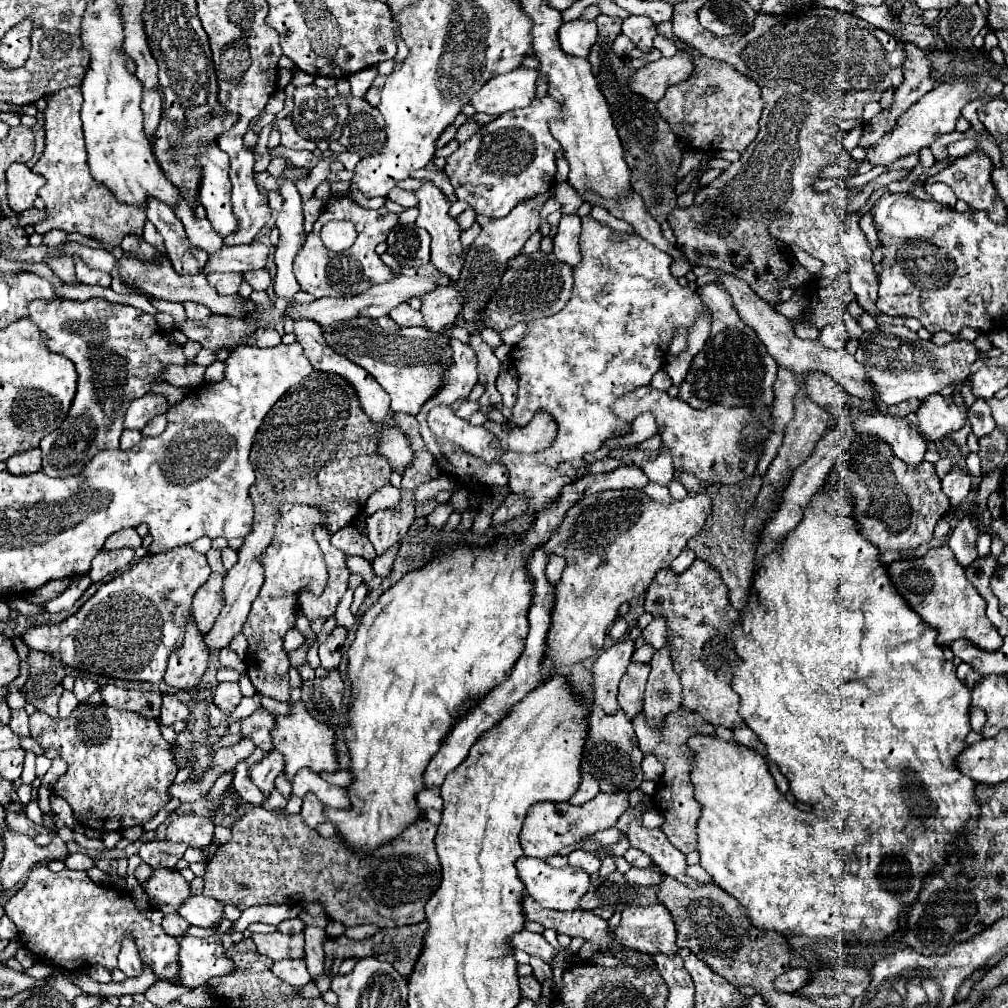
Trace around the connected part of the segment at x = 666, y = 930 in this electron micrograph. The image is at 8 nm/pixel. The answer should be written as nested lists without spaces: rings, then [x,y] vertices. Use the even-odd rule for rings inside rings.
[[[660,903],[624,907],[622,921],[614,931],[614,939],[648,955],[674,955],[678,951],[672,915]]]

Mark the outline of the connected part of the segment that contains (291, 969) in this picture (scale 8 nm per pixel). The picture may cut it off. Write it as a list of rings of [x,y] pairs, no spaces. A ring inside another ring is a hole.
[[[282,959],[282,961],[276,961],[272,965],[272,973],[286,981],[288,985],[300,989],[304,987],[308,981],[310,981],[310,973],[306,971],[306,963],[304,959]]]

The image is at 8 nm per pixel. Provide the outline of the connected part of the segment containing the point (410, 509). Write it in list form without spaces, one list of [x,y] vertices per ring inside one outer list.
[[[402,489],[400,503],[392,509],[378,509],[374,515],[366,519],[366,535],[372,541],[378,555],[382,555],[388,547],[398,543],[398,539],[408,531],[414,521],[414,493]]]

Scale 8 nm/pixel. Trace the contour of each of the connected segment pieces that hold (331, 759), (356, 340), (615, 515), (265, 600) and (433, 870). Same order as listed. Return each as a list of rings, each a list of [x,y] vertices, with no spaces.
[[[288,701],[290,711],[286,715],[276,715],[276,725],[270,731],[274,747],[284,755],[286,759],[286,777],[290,781],[290,777],[294,777],[294,773],[302,767],[308,767],[312,771],[336,771],[338,763],[336,763],[336,755],[334,755],[334,729],[318,723],[308,709],[304,707],[302,701]]]
[[[388,315],[378,319],[356,317],[338,321],[322,327],[322,333],[334,353],[348,357],[380,383],[380,387],[390,395],[390,409],[396,413],[402,411],[416,415],[424,401],[438,391],[442,365],[450,359],[450,343],[442,333],[434,333],[424,327],[398,327]]]
[[[638,489],[602,491],[598,495],[584,497],[574,507],[570,507],[558,531],[546,541],[550,545],[550,553],[566,557],[568,565],[562,573],[562,579],[554,585],[556,601],[552,609],[552,627],[548,633],[548,661],[544,661],[542,679],[550,675],[552,669],[548,667],[574,665],[588,657],[594,657],[602,649],[604,637],[618,617],[618,607],[646,591],[646,587],[654,579],[654,573],[668,567],[672,559],[686,547],[688,539],[704,527],[710,511],[712,501],[708,493],[690,493],[682,501],[662,505],[646,493],[638,493]]]
[[[282,505],[282,521],[278,523],[278,529],[274,533],[274,541],[270,549],[264,553],[264,565],[266,565],[266,579],[258,593],[258,597],[252,603],[250,615],[246,619],[246,625],[242,633],[248,639],[248,651],[246,671],[260,695],[270,695],[278,701],[288,701],[288,669],[290,661],[284,651],[284,635],[288,629],[294,627],[296,621],[296,607],[298,607],[298,593],[307,589],[314,595],[318,595],[327,583],[328,573],[325,561],[322,561],[318,543],[312,537],[314,525],[324,525],[324,517],[318,513],[318,509],[308,505]]]
[[[254,807],[232,825],[232,839],[220,845],[206,863],[204,895],[236,905],[240,911],[264,903],[292,905],[296,897],[320,901],[328,917],[346,927],[364,923],[380,927],[414,925],[424,919],[424,903],[434,895],[440,881],[434,835],[436,825],[422,819],[374,855],[358,857],[340,837],[320,837],[300,815],[278,817]]]

